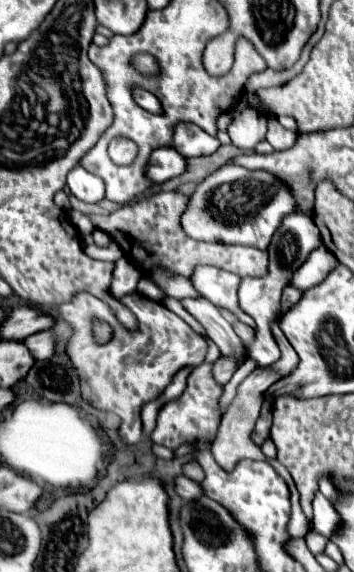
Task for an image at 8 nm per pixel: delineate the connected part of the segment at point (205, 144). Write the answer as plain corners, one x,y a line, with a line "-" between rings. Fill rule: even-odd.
180,122
180,126
176,126
172,146
180,154
190,158
190,156
208,156
208,154
216,152
220,142
218,142
218,138
212,138
210,134
200,130
196,124
-
186,152
190,152
190,154
186,154
-
200,152
204,152
204,154
200,154

